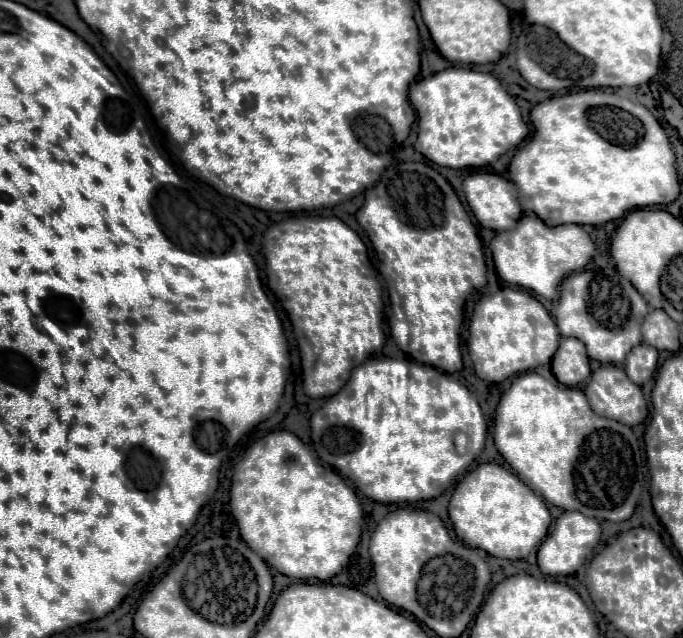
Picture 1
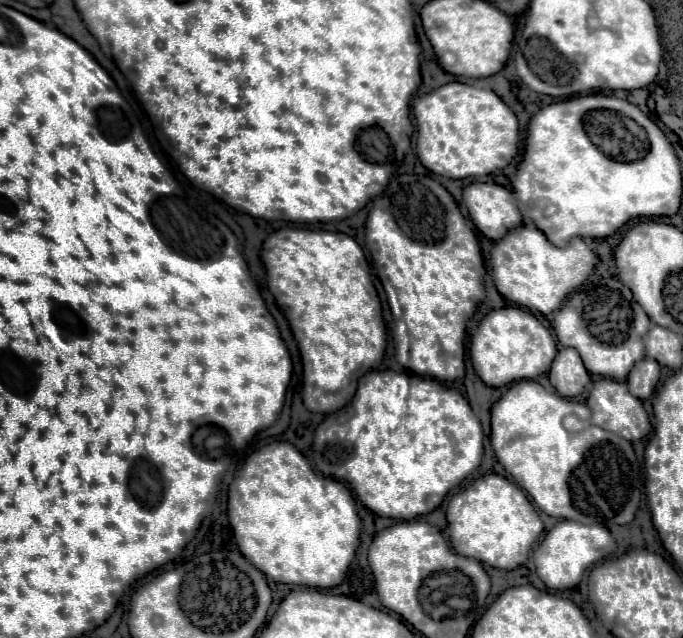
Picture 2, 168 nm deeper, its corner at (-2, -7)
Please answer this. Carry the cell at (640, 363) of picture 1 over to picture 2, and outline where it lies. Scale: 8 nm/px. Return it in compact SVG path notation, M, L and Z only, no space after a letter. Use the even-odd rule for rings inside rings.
M642 359L628 375L628 389L638 399L648 399L660 379L660 365L654 359Z

